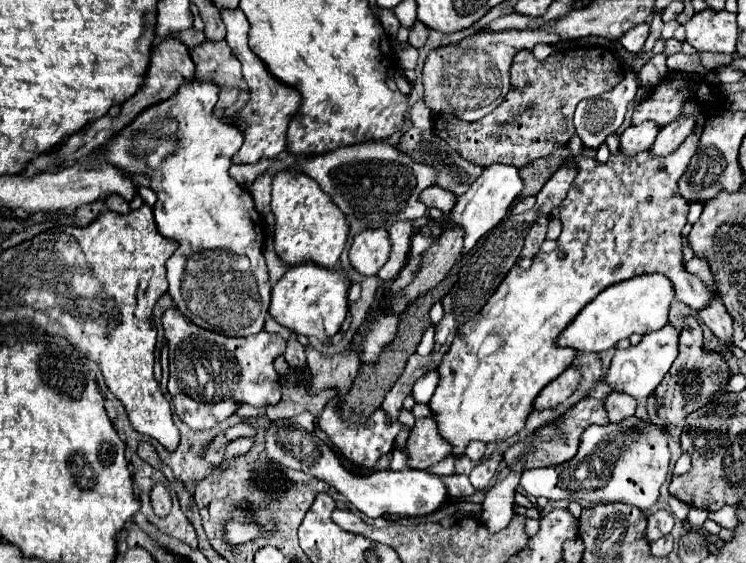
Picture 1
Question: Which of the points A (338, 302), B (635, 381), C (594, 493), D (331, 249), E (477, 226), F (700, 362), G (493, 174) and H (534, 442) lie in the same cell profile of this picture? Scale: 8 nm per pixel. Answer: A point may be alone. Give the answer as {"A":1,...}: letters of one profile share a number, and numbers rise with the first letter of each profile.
{"A":1,"B":2,"C":3,"D":4,"E":5,"F":6,"G":5,"H":7}

